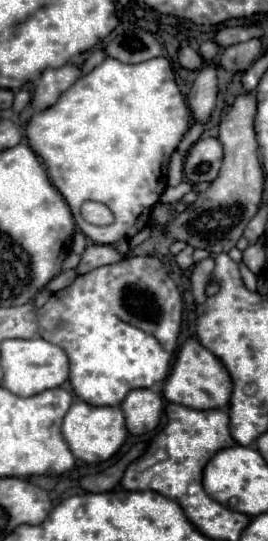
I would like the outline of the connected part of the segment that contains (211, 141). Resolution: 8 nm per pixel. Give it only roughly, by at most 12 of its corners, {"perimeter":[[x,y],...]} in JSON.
{"perimeter":[[201,138],[185,156],[191,184],[217,178],[223,148],[217,138]]}

